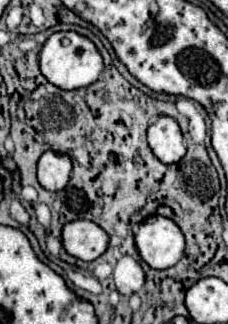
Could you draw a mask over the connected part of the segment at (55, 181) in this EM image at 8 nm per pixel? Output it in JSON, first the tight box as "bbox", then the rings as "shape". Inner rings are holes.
{"bbox":[38,151,72,191],"shape":[[[46,151],[38,161],[38,181],[48,191],[60,191],[68,185],[72,161],[64,153]]]}

